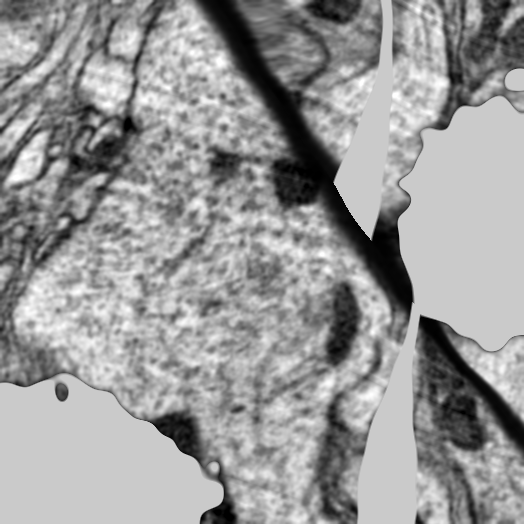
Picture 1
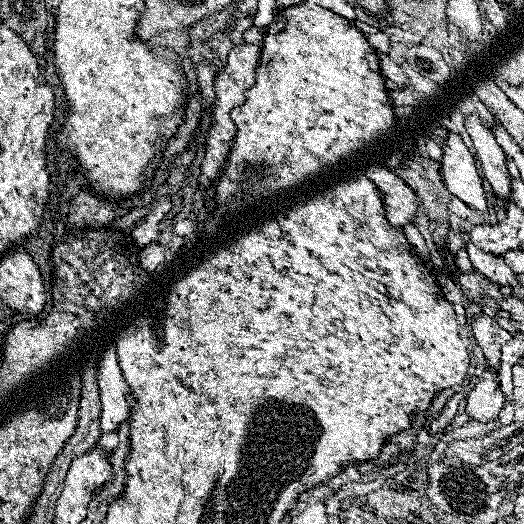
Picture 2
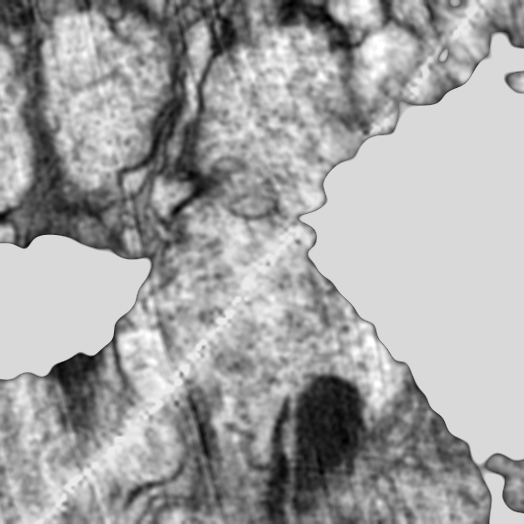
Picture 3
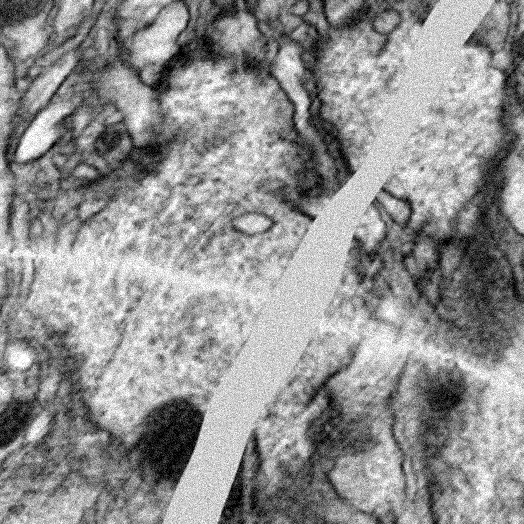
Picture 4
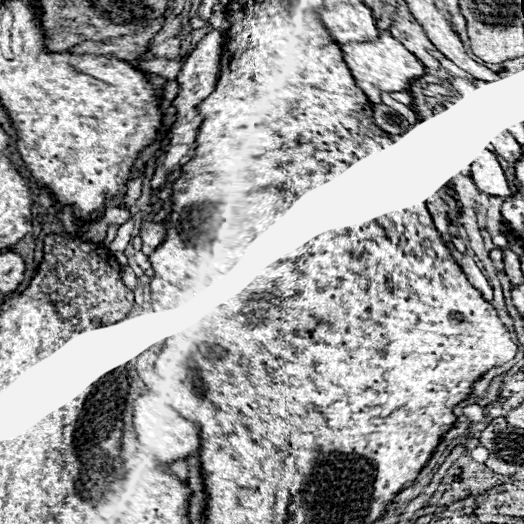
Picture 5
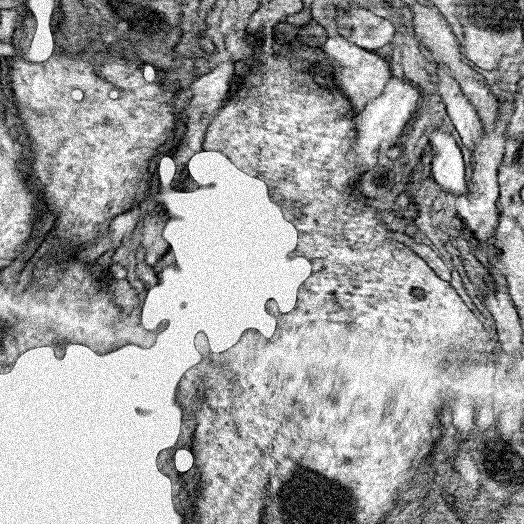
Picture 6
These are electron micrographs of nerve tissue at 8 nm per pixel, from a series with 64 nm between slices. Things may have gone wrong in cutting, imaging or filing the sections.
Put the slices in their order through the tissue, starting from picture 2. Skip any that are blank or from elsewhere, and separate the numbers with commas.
2, 1, 5, 6, 3, 4

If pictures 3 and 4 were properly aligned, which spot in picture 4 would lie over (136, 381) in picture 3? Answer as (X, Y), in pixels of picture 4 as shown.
(379, 400)

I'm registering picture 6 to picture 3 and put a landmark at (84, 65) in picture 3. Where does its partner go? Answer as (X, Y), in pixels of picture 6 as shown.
(66, 113)

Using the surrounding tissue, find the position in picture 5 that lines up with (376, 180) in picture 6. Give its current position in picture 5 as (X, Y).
(386, 114)

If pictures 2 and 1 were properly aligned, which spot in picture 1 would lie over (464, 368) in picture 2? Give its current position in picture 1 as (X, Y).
(14, 323)

